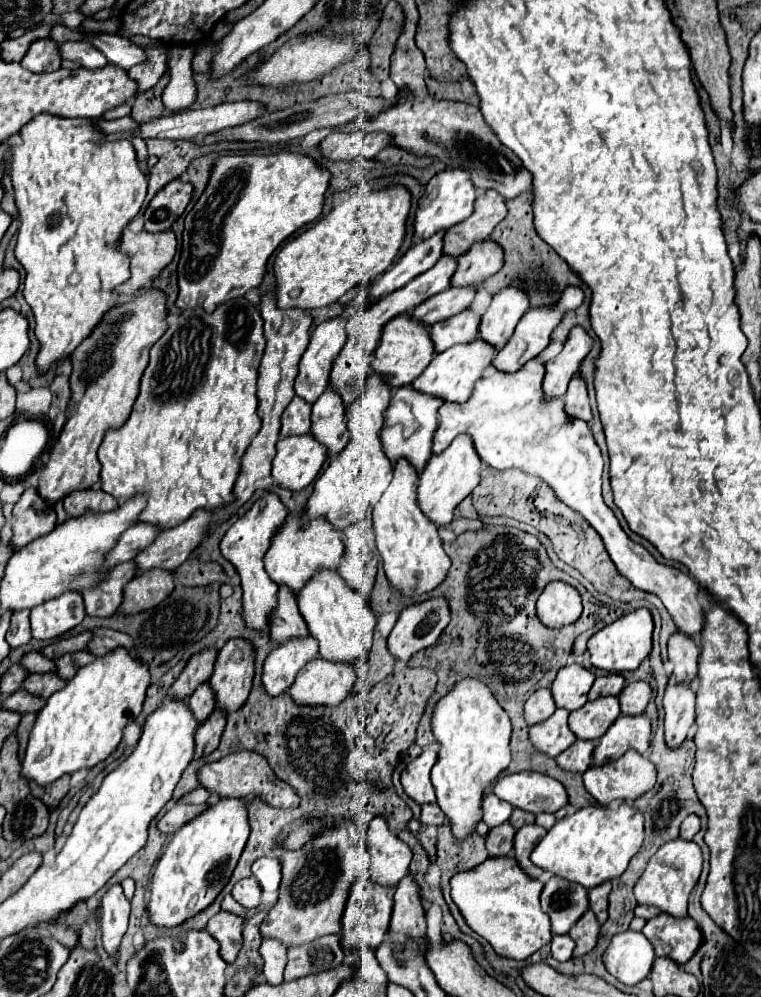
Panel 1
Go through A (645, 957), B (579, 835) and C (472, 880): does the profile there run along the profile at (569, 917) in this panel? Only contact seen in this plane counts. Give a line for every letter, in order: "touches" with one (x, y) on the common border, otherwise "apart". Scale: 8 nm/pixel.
A: apart
B: touches (571, 881)
C: touches (543, 910)

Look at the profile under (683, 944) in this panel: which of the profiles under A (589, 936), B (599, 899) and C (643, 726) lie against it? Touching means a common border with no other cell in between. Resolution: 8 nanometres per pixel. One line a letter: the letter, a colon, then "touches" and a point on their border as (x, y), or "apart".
A: apart
B: apart
C: apart

